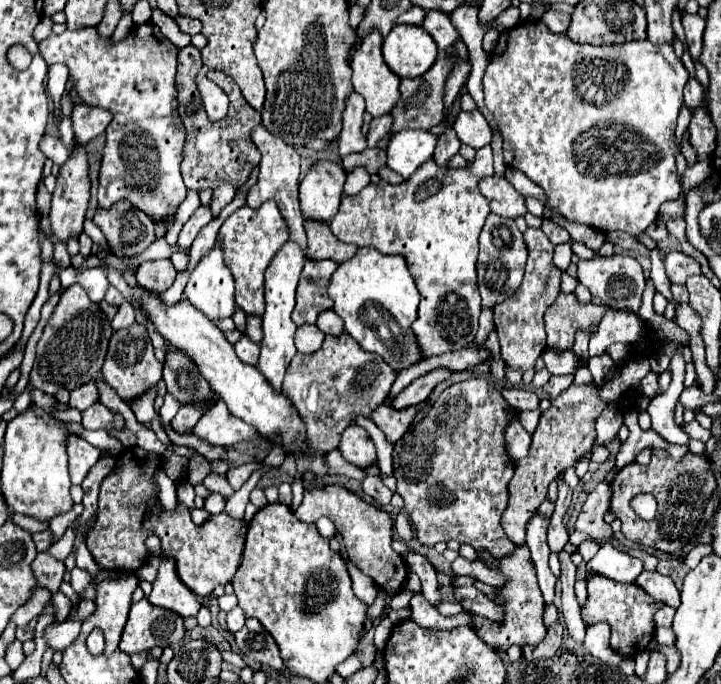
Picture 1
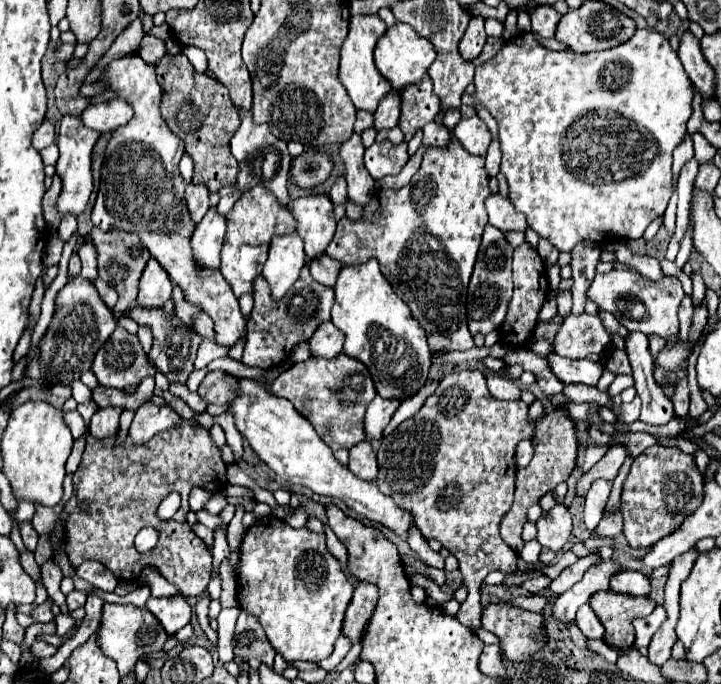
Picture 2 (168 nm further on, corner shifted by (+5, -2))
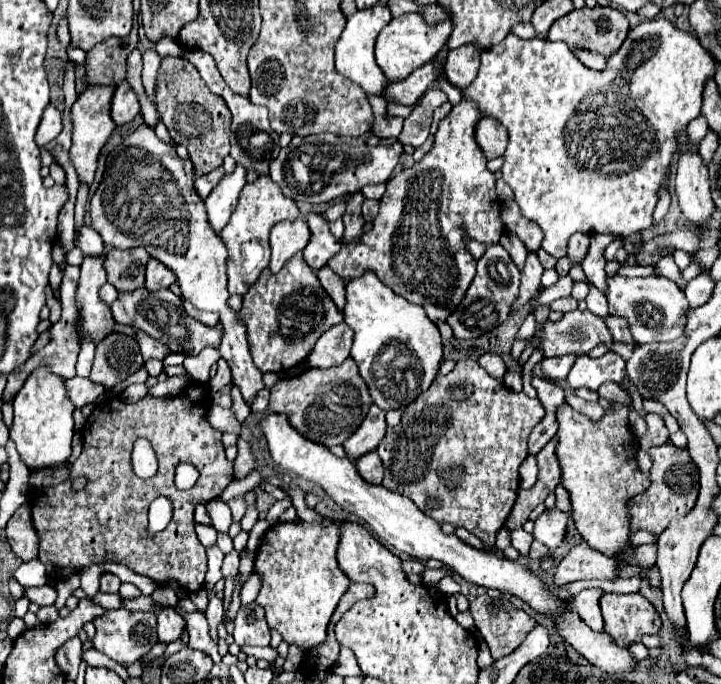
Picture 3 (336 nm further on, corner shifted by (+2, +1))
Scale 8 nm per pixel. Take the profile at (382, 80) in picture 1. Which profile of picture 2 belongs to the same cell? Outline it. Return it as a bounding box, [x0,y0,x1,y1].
[339,14,391,112]

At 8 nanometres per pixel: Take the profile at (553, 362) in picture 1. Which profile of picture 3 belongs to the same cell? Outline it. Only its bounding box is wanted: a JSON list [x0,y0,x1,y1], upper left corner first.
[566,353,624,391]

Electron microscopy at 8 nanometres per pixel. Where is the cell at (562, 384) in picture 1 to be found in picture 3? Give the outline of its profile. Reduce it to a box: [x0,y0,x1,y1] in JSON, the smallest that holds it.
[540,355,574,381]

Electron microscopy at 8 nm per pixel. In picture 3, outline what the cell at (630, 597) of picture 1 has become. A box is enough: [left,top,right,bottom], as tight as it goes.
[600,593,660,647]

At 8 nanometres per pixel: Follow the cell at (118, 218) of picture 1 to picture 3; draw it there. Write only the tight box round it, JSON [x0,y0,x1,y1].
[104,247,150,293]

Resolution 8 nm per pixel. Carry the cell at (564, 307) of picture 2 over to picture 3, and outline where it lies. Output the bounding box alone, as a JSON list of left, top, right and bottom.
[550,297,578,313]

